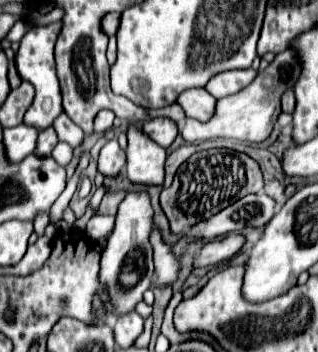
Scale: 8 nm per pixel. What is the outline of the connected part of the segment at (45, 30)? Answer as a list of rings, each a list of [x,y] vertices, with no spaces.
[[[60,22],[36,26],[20,40],[20,50],[16,52],[16,68],[18,68],[20,78],[28,80],[36,90],[34,102],[24,116],[24,122],[34,124],[34,128],[38,128],[38,130],[52,126],[54,118],[58,118],[62,114],[62,96],[60,96],[60,86],[58,86],[58,78],[56,78],[56,64],[54,64],[54,44],[56,44],[60,30],[62,30]]]

